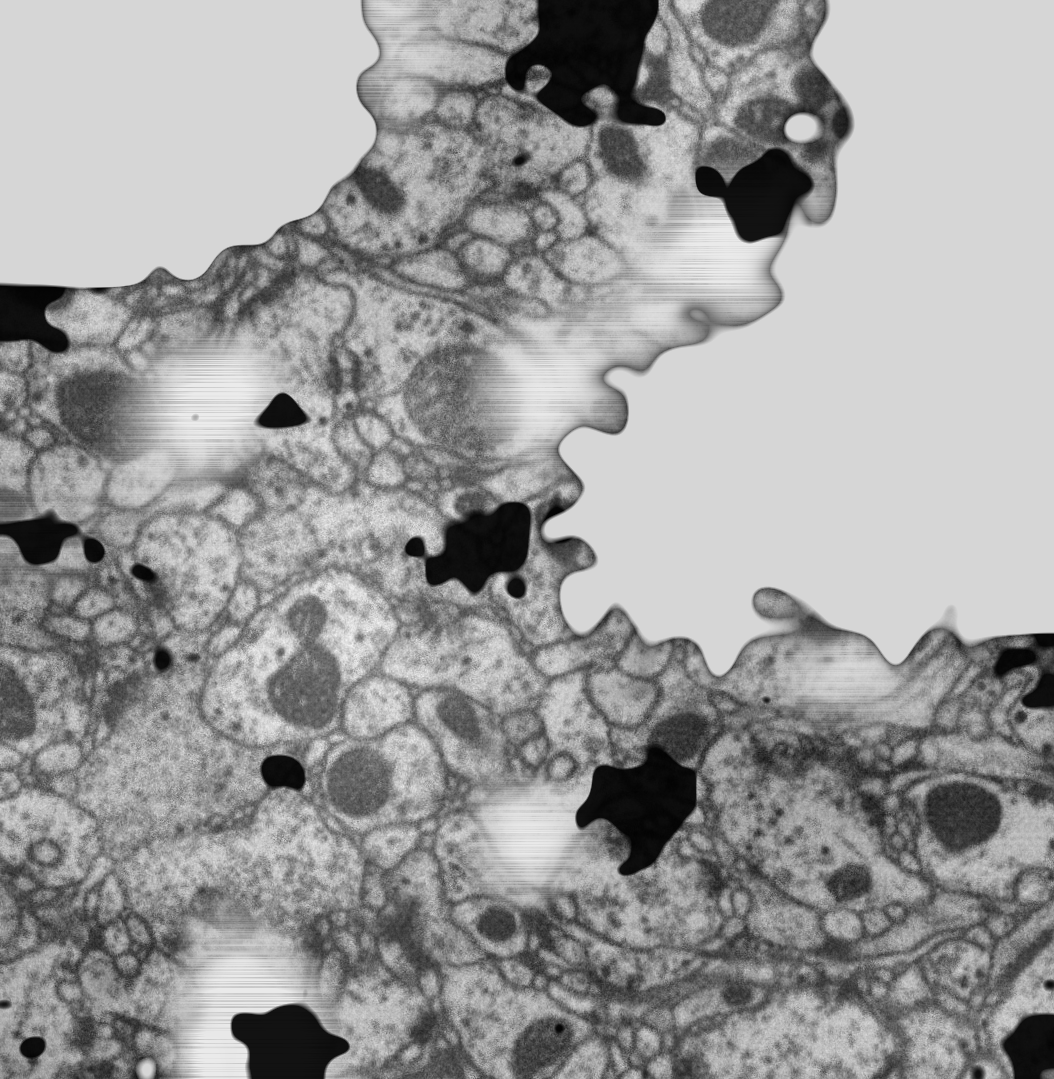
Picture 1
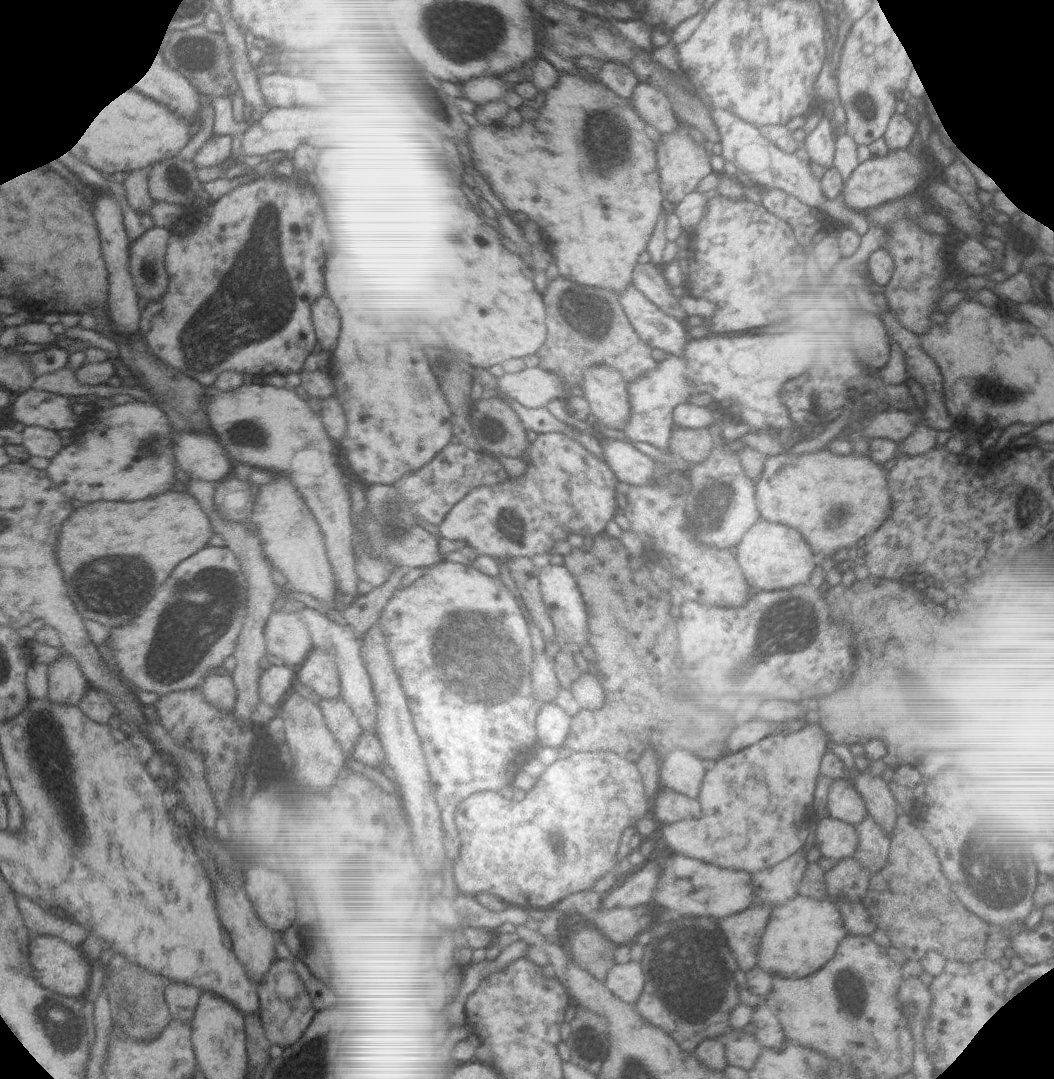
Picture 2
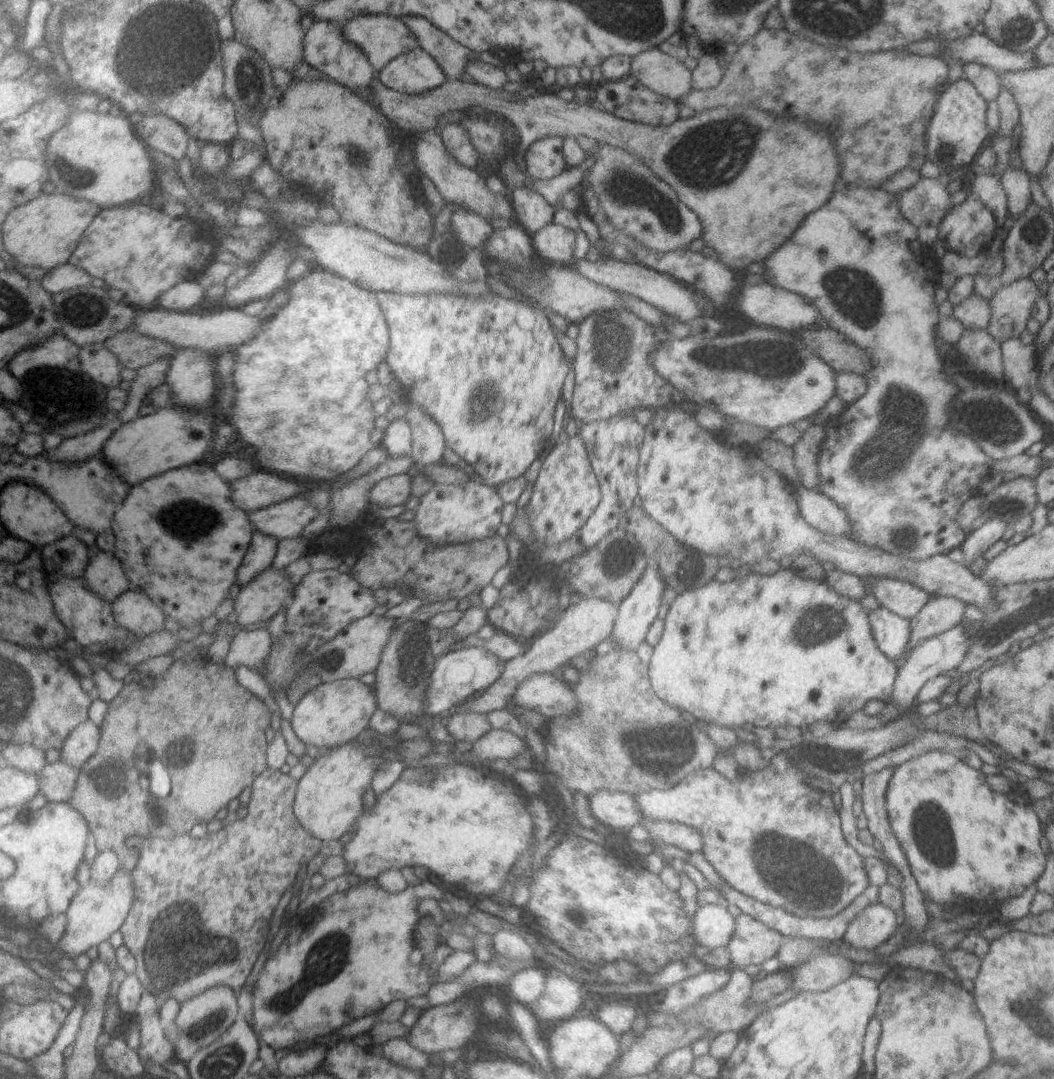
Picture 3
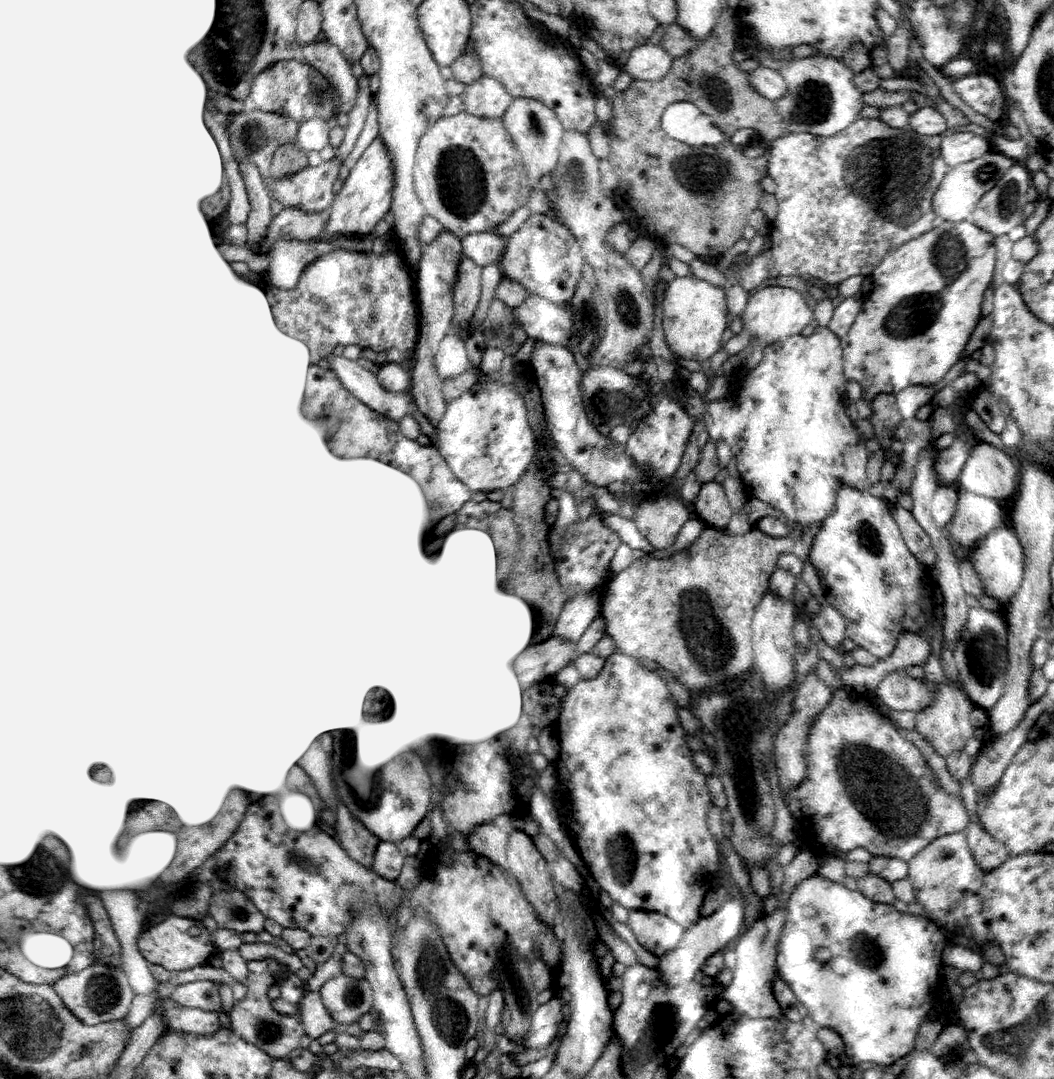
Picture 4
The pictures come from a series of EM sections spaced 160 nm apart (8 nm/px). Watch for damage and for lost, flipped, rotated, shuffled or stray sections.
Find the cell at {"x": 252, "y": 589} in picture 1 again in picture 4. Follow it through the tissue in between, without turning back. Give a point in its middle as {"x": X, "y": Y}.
{"x": 488, "y": 250}

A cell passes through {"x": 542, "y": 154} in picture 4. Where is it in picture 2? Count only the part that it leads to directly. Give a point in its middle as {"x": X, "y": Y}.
{"x": 843, "y": 800}

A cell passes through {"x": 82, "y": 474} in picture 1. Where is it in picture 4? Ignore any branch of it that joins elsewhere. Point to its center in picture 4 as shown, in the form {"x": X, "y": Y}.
{"x": 445, "y": 20}

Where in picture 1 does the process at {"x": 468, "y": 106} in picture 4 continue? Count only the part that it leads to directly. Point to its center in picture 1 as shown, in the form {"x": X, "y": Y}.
{"x": 97, "y": 601}

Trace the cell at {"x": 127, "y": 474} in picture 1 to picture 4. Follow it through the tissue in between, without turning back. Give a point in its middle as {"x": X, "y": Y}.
{"x": 369, "y": 194}

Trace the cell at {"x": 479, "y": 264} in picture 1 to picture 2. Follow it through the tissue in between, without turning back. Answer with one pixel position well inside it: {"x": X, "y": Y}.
{"x": 345, "y": 726}

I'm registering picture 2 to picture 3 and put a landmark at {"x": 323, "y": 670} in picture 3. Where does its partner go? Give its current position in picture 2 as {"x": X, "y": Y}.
{"x": 762, "y": 605}

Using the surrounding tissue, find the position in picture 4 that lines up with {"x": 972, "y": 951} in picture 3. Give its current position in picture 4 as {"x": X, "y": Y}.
{"x": 979, "y": 967}

